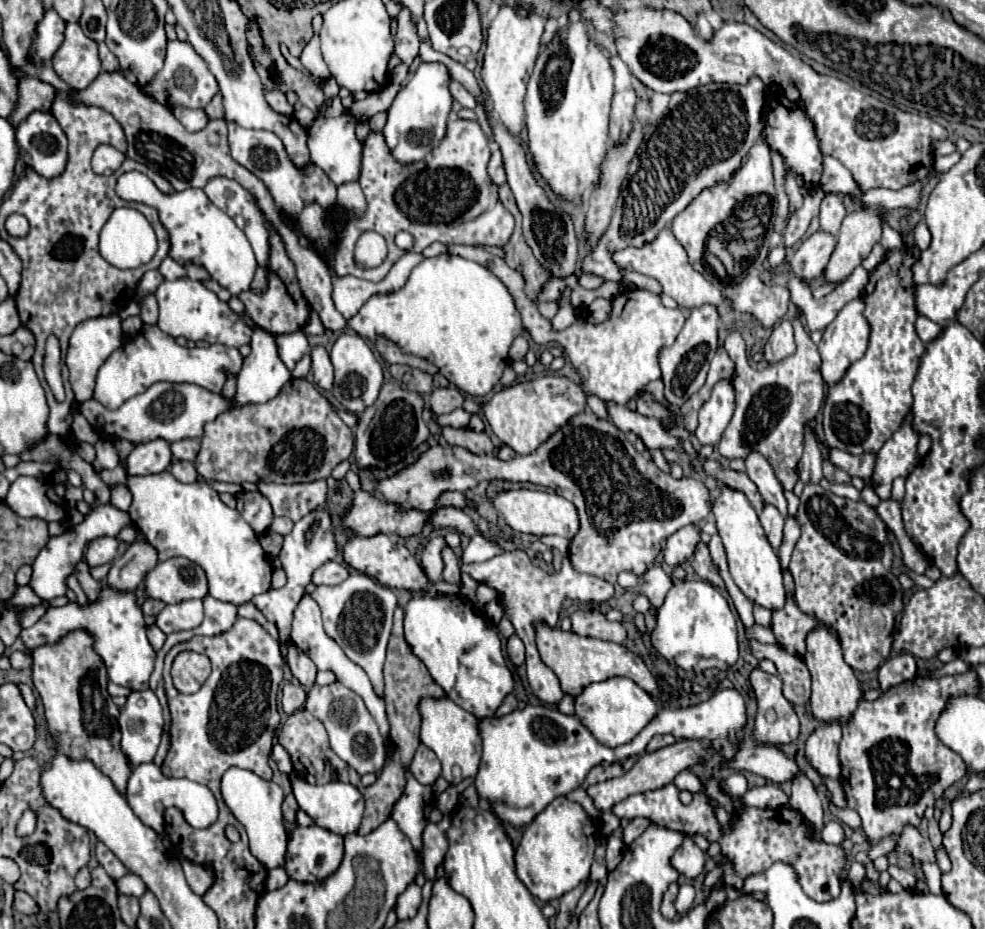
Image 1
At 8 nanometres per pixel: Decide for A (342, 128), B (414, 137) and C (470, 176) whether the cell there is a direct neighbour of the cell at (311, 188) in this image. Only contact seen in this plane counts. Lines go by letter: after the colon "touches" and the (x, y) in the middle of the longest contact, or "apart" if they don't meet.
A: touches (325, 174)
B: apart
C: touches (289, 215)

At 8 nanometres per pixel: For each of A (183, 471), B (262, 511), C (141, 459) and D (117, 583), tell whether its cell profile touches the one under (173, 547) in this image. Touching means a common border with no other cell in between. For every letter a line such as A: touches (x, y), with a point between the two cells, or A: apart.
A: touches (181, 481)
B: touches (247, 522)
C: touches (148, 475)
D: touches (154, 549)

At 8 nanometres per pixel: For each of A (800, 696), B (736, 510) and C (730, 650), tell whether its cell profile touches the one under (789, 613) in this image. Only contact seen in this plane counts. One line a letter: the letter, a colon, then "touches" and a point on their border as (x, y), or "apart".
A: touches (789, 652)
B: touches (786, 595)
C: apart

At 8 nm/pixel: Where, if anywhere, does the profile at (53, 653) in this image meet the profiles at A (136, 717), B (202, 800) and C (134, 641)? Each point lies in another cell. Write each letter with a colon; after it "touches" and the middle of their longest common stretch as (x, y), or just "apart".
A: touches (120, 739)
B: touches (127, 780)
C: touches (93, 646)

